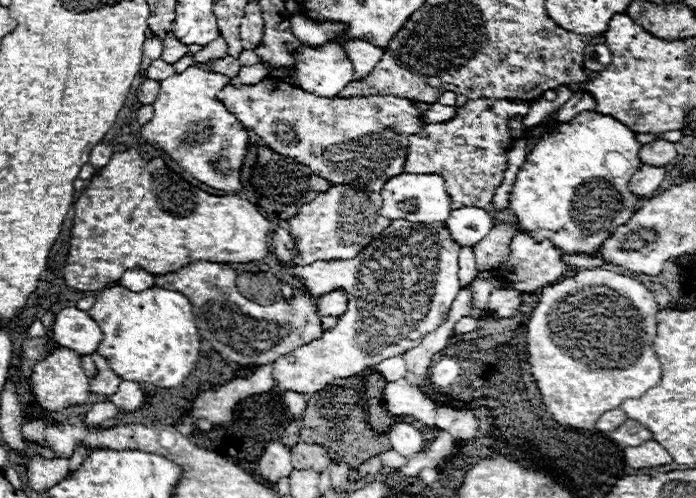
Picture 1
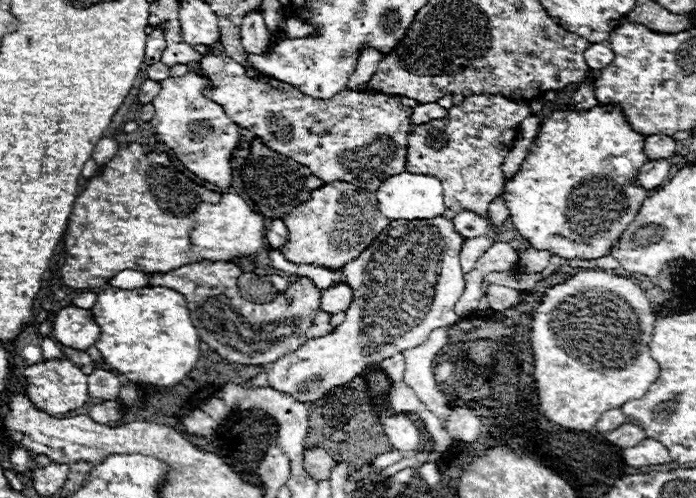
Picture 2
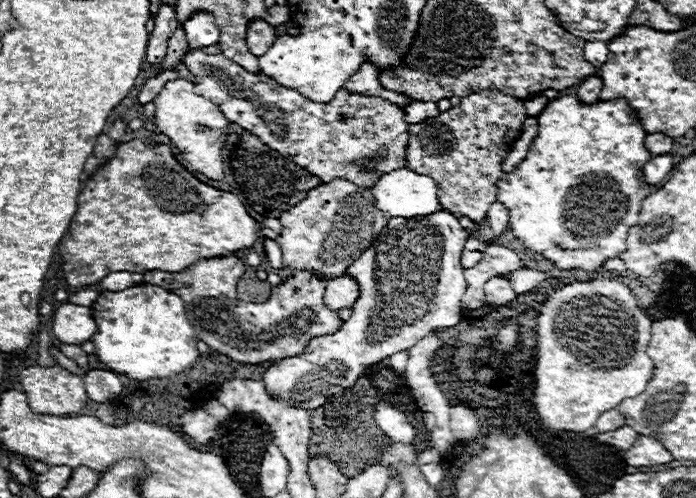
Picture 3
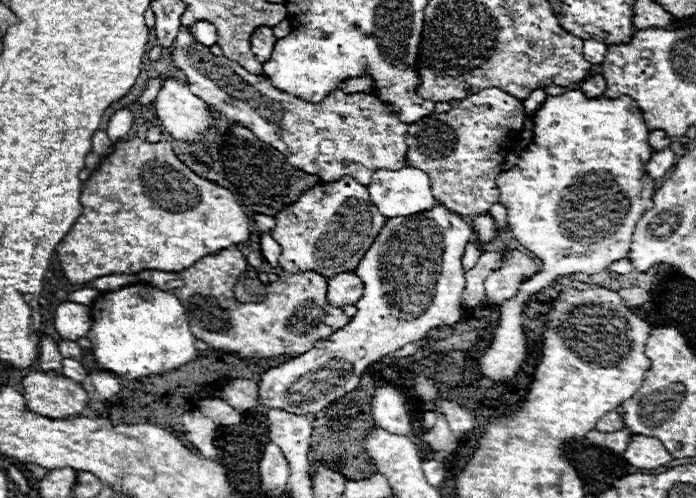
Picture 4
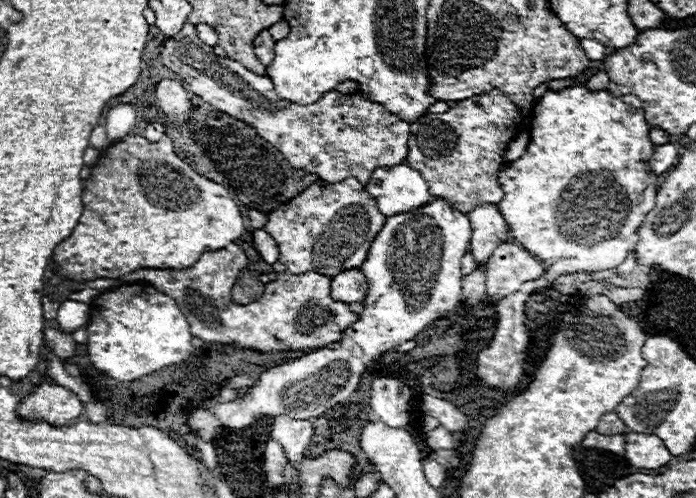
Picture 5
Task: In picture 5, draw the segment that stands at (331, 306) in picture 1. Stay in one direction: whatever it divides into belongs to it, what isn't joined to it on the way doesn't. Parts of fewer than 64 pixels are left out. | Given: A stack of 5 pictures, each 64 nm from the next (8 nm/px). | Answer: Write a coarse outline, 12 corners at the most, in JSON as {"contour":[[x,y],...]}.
{"contour":[[360,268],[332,278],[338,302],[362,302],[370,282]]}

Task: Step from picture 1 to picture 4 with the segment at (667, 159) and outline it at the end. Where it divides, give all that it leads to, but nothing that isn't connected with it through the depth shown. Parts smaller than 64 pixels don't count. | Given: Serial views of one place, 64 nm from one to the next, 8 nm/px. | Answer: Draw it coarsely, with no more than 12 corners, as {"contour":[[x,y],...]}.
{"contour":[[662,130],[650,132],[650,146],[664,150],[670,146],[670,136]]}

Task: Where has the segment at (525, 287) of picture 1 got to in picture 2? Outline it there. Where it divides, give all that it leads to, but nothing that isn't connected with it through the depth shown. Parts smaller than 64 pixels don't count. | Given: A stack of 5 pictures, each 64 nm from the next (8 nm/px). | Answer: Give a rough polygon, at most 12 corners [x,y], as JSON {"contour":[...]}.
{"contour":[[528,244],[518,260],[520,272],[540,272],[552,258]]}

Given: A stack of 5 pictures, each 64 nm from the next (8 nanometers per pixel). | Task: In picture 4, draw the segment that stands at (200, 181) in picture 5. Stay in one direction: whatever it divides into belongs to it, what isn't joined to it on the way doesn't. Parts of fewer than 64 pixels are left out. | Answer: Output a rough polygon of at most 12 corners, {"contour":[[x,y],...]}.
{"contour":[[168,140],[116,142],[56,246],[88,284],[250,238]]}

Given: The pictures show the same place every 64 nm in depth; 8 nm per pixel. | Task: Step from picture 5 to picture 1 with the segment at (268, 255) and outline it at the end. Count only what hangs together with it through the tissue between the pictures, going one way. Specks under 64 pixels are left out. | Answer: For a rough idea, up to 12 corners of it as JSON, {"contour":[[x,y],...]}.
{"contour":[[444,222],[392,224],[356,258],[292,266],[348,310],[274,362],[280,390],[402,356],[462,290]]}

